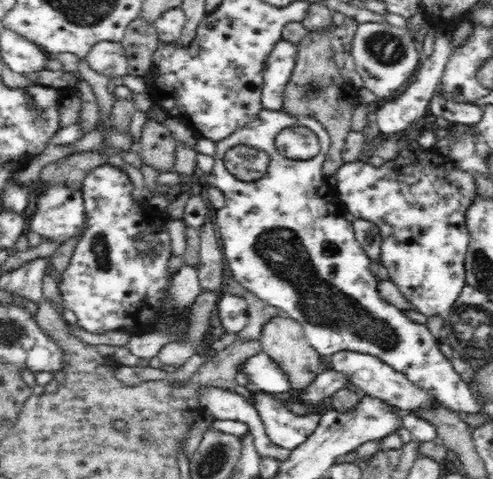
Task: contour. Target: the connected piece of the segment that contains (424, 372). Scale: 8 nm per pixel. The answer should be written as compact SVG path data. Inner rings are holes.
M261 110L252 119L252 121L243 127L242 130L237 131L231 135L230 138L223 139L222 142L213 143L216 147L214 161L215 165L213 171L207 175L207 185L221 189L223 196L225 196L226 205L223 208L217 210L215 215L215 224L219 227L219 233L221 234L220 240L223 242L222 252L227 259L229 269L233 279L243 285L245 289L254 293L259 299L265 300L269 305L276 307L277 310L283 311L284 315L287 315L293 319L296 319L304 328L304 334L307 341L317 350L317 353L321 357L329 357L338 351L353 351L357 353L365 353L375 357L378 357L381 361L385 362L388 366L391 366L393 370L399 371L404 377L408 379L412 385L415 385L418 389L427 393L428 397L435 398L435 401L439 405L453 411L453 412L466 412L467 414L477 414L477 406L475 398L471 395L471 388L459 375L455 372L451 362L443 356L438 342L435 340L426 323L417 323L415 319L411 319L411 315L407 315L407 310L403 310L403 307L399 307L399 303L391 303L391 299L387 299L387 295L383 295L383 279L379 279L379 271L375 271L375 263L372 263L372 259L365 253L365 250L361 247L361 244L354 236L354 229L352 224L345 220L343 213L345 212L344 204L339 203L340 196L337 194L337 189L331 185L331 180L327 178L327 175L323 173L323 166L328 158L327 153L331 149L331 137L323 128L323 124L320 120L314 118L314 116L295 116L290 113L271 110ZM289 127L307 127L311 131L317 134L319 144L321 144L321 151L317 157L311 159L311 161L295 161L284 157L275 146L277 135L283 129Z

